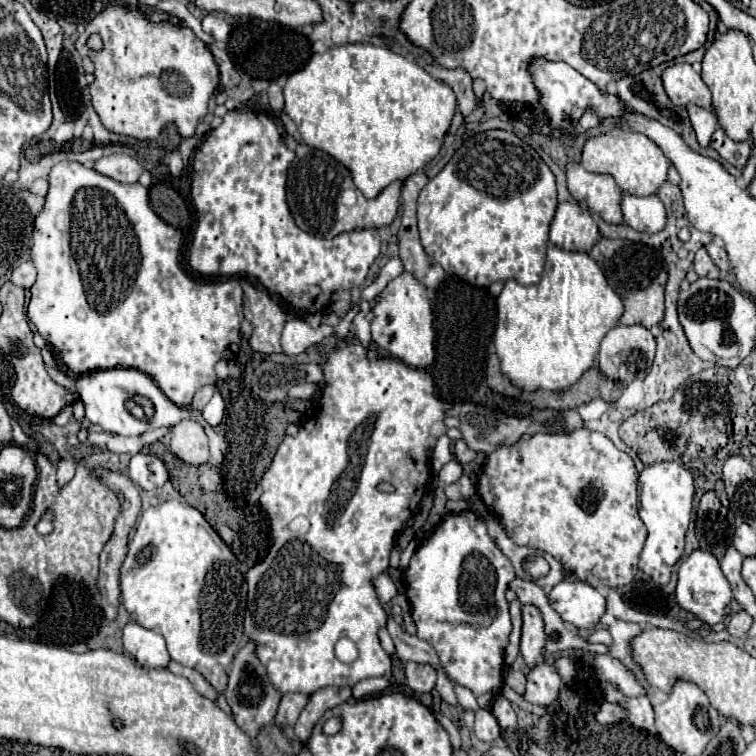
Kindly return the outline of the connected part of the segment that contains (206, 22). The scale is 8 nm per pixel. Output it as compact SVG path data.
M208 12L202 18L202 28L204 32L208 32L210 36L214 36L216 42L224 42L230 36L230 24L216 12Z

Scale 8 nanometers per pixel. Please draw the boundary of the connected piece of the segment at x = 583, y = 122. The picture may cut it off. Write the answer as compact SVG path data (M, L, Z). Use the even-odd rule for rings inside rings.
M588 108L586 112L584 112L584 116L580 118L580 126L584 128L584 130L592 130L592 128L596 128L600 124L600 118L598 118L598 114L592 110L592 108Z

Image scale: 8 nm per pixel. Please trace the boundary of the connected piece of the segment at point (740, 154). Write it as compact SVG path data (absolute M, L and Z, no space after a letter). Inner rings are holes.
M718 126L716 132L712 134L712 142L710 146L732 166L736 166L738 170L744 168L744 164L748 162L750 156L750 146L752 146L752 134L742 140L742 142L734 142L732 138L728 138L728 134Z

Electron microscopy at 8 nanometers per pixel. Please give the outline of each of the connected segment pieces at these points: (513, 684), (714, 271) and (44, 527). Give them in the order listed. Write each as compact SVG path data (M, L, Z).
M507 667L505 684L510 686L515 692L523 695L525 693L526 681L526 675L522 671L515 671Z
M700 248L700 250L696 252L694 270L696 270L698 276L706 276L706 278L714 278L714 280L720 278L720 270L716 268L716 264L712 262L712 258L708 256L708 252L706 252L704 248Z
M46 510L42 516L40 516L40 520L36 522L36 532L38 534L42 534L42 536L46 536L46 534L50 534L52 530L54 530L54 514L52 514L52 510Z

